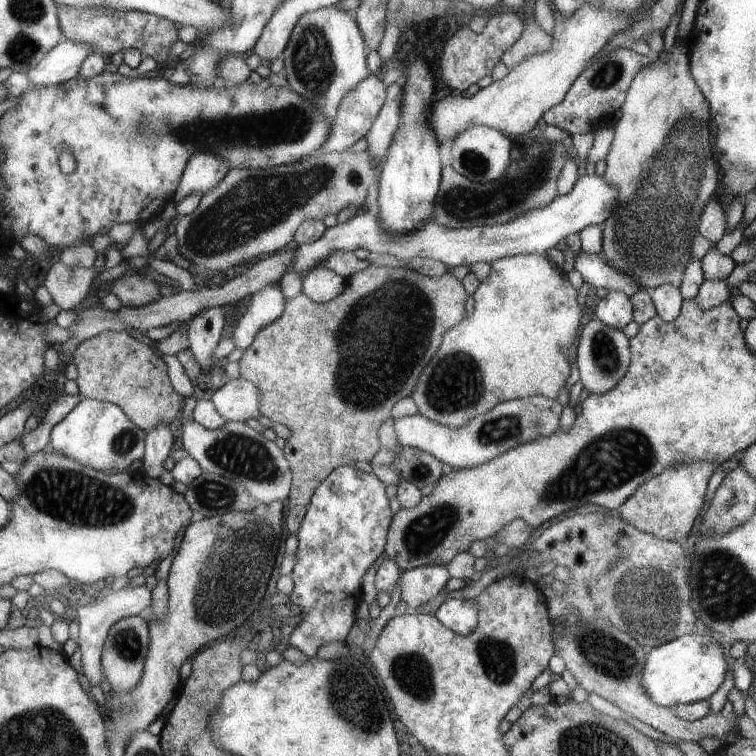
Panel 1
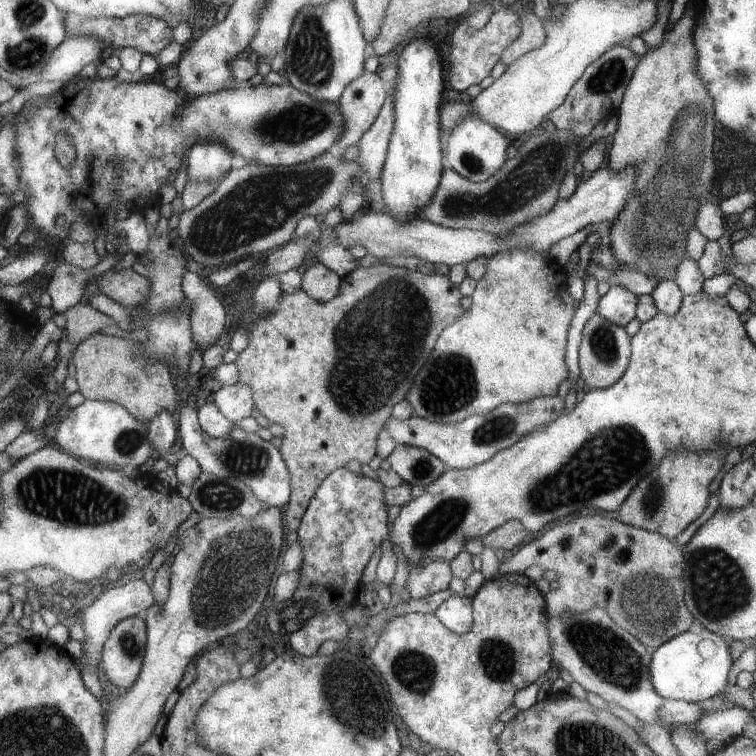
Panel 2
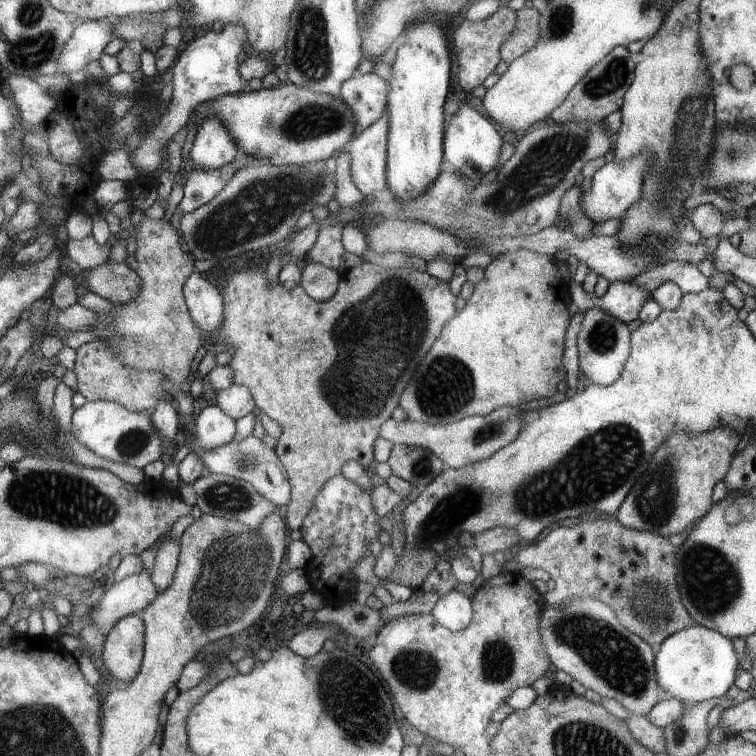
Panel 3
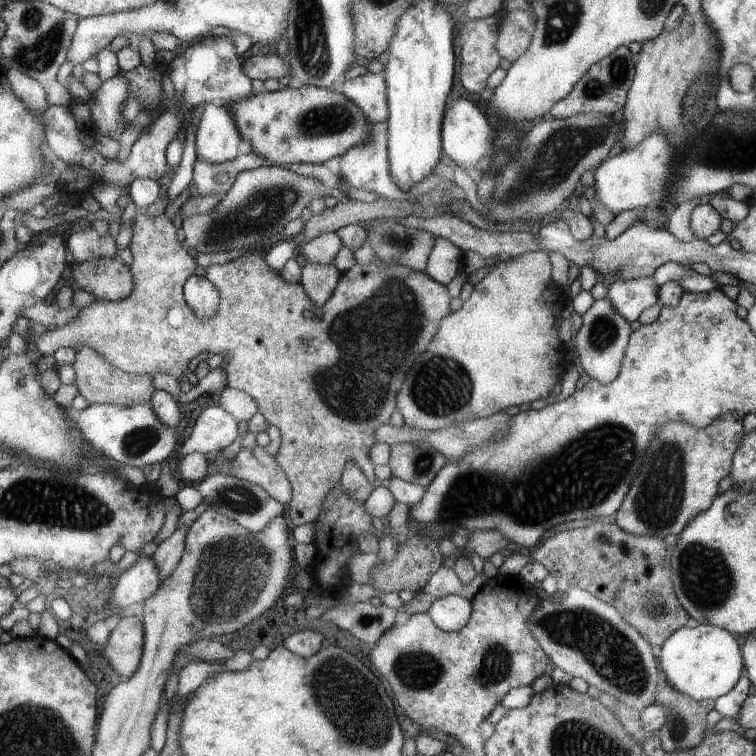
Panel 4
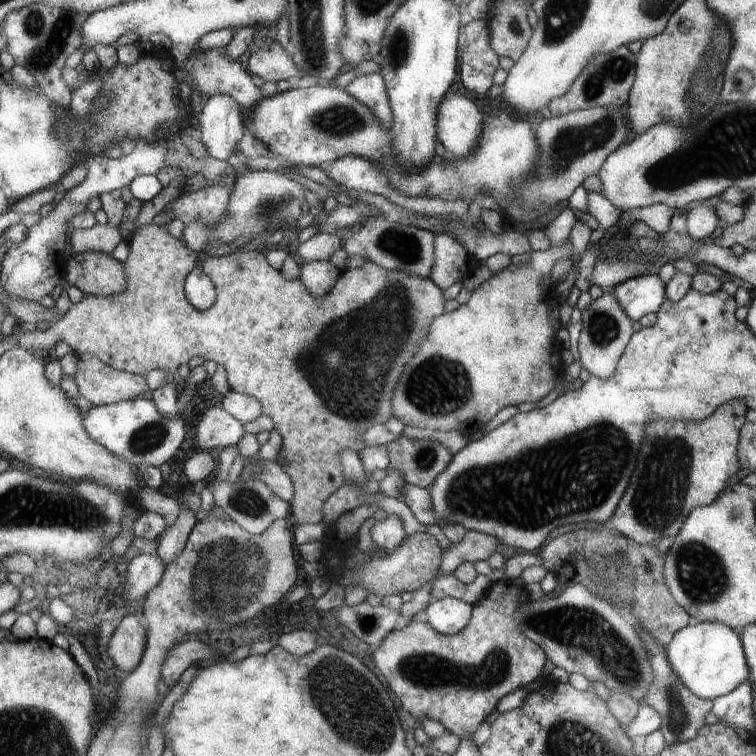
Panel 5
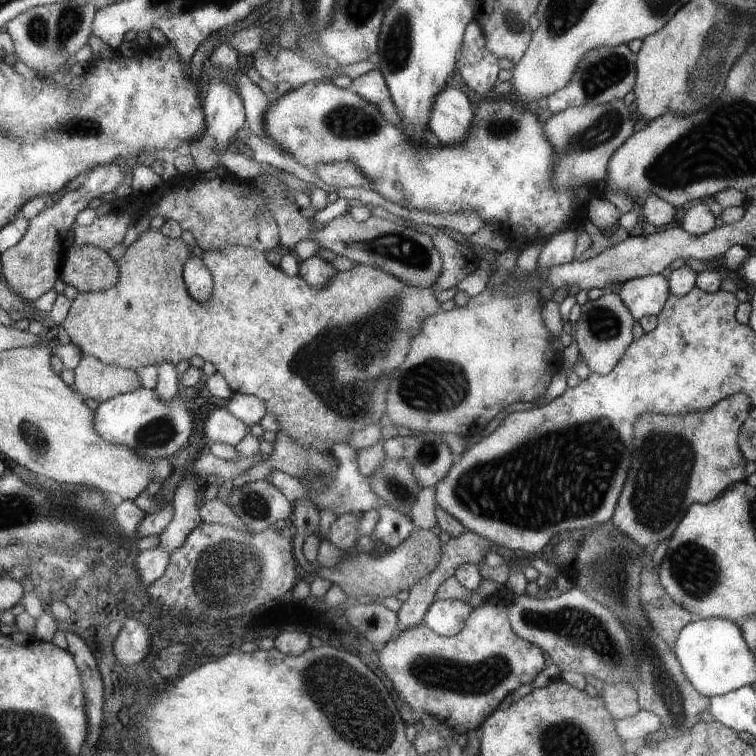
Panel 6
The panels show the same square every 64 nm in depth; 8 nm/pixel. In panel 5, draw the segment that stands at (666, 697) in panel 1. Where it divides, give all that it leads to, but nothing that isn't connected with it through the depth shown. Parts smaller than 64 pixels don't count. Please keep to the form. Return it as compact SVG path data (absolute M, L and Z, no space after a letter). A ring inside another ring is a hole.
M696 622L694 625L686 625L675 632L669 643L665 644L667 660L670 661L671 670L679 675L686 684L689 692L695 693L702 699L714 700L738 687L743 680L749 680L750 665L746 661L745 649L742 647L741 635L726 624L719 622Z

